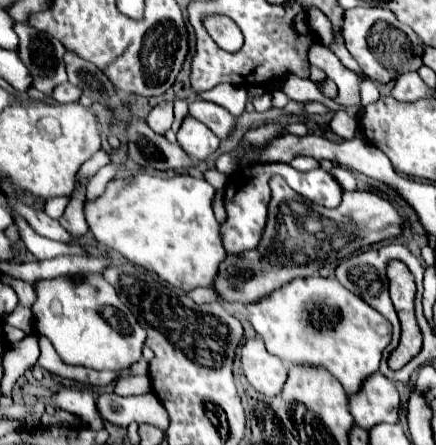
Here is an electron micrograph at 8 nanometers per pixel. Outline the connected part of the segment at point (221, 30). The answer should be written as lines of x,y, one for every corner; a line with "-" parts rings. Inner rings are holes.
217,17
217,21
213,21
213,27
207,27
207,31
213,37
213,41
229,53
239,51
239,47
243,45
243,33
235,25
235,21
227,17

